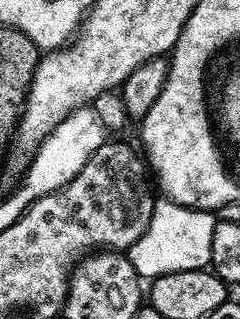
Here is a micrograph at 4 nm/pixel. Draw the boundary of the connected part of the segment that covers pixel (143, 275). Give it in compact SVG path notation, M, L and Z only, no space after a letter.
M161 197L154 202L151 221L127 252L131 265L142 280L152 281L167 273L199 271L211 264L211 237L215 234L218 216L211 211L196 211Z

